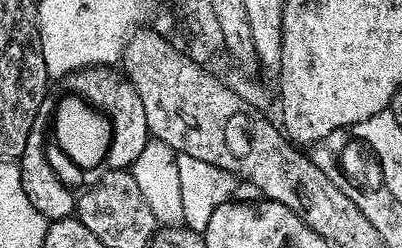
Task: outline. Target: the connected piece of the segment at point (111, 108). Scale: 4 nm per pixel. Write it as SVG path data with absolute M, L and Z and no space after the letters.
M89 66L77 70L72 76L75 95L79 95L88 104L97 109L100 102L108 102L108 110L103 114L112 123L112 142L109 144L107 165L113 170L126 170L142 156L142 148L150 140L146 124L146 108L142 108L142 96L132 87L132 83L119 69L109 66Z

